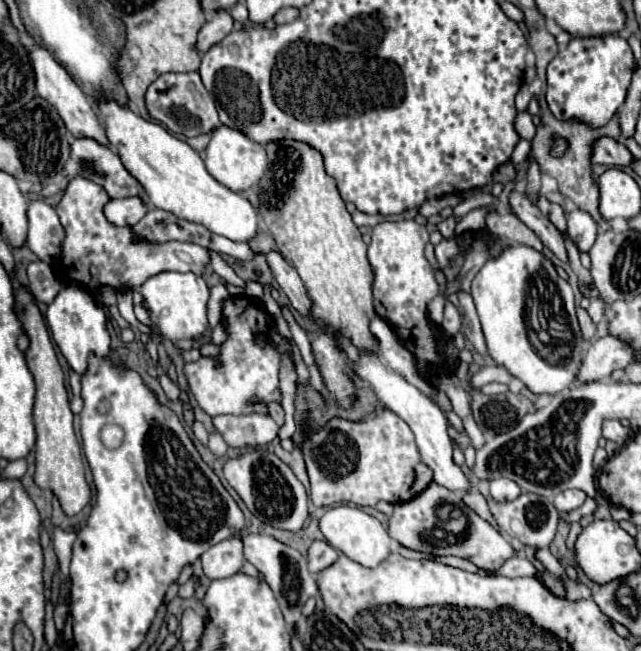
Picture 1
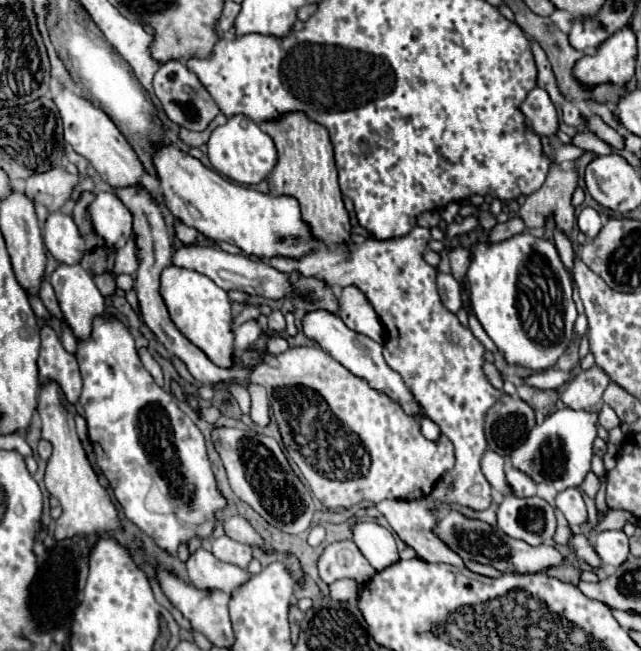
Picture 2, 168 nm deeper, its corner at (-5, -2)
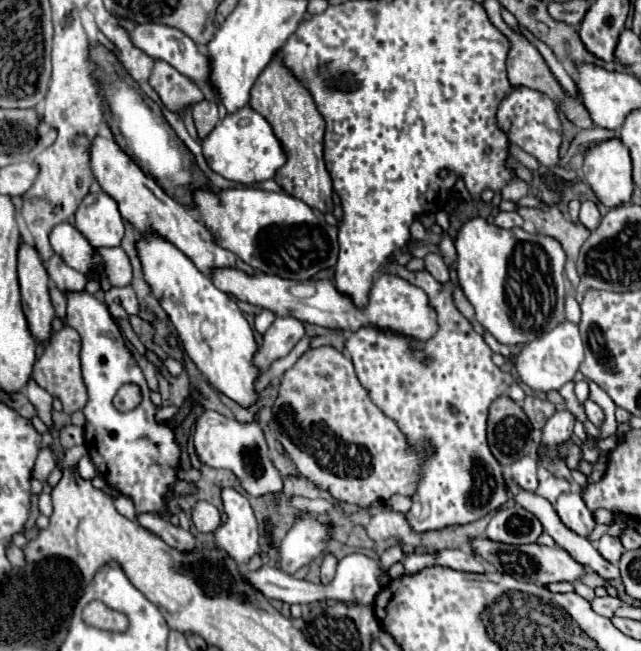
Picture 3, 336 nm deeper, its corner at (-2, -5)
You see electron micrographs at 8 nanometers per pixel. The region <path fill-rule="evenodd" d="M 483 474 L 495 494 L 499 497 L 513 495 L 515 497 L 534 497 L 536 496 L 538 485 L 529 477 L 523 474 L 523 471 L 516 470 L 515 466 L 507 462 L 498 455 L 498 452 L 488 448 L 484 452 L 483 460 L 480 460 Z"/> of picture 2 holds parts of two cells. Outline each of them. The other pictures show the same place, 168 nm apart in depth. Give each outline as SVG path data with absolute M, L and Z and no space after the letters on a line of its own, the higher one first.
M491 448L484 452L483 460L480 460L480 467L482 467L485 478L487 478L491 488L494 489L495 494L499 495L499 497L514 494L511 486L508 486L505 476L505 463L504 457L498 455L498 452L492 451Z
M507 462L504 466L505 476L508 486L511 486L515 497L534 497L536 496L538 485L523 471L516 470L515 466Z

